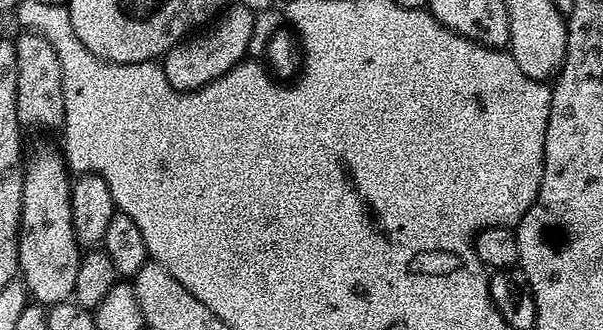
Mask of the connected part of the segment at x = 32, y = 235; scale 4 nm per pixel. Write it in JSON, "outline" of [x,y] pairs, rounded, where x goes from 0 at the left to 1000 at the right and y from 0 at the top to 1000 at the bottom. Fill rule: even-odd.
{"outline":[[[70,445],[65,458],[48,461],[46,479],[40,494],[40,515],[36,521],[36,679],[30,688],[30,815],[33,824],[35,855],[43,861],[45,885],[51,897],[56,894],[65,921],[81,924],[85,918],[108,918],[121,897],[123,867],[126,864],[126,815],[129,812],[129,791],[133,782],[133,752],[123,697],[119,694],[119,621],[116,618],[116,561],[119,552],[118,521],[109,503],[109,488],[101,455],[88,458],[83,445]]]}

